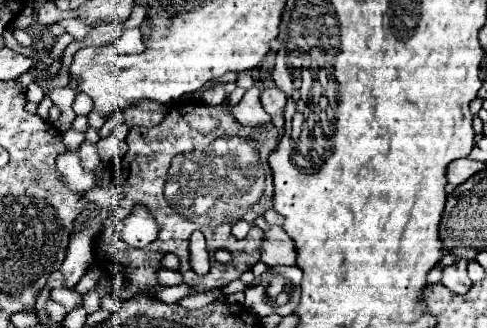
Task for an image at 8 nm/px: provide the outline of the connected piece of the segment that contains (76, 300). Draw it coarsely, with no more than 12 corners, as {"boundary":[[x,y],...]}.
{"boundary":[[56,287],[50,291],[52,301],[72,311],[82,297],[74,289]]}

